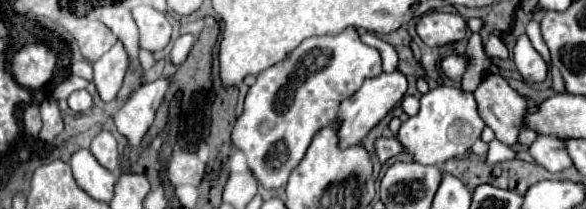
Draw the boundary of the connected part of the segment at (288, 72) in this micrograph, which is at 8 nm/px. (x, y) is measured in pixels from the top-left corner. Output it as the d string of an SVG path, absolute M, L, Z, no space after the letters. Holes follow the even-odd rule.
M347 27L337 35L309 37L287 61L261 71L245 97L243 113L231 135L233 143L247 155L255 179L265 189L283 187L291 171L303 159L313 135L321 131L321 127L331 125L339 103L353 95L365 79L381 73L379 51L365 45L355 27ZM301 71L305 71L303 77L299 77ZM287 91L291 93L287 95Z

